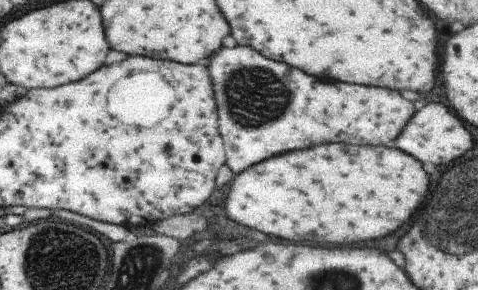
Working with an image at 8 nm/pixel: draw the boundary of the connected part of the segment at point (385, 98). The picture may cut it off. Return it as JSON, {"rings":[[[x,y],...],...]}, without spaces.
{"rings":[[[248,46],[223,47],[223,51],[213,57],[211,71],[217,83],[220,133],[228,156],[226,165],[234,174],[246,171],[273,155],[283,155],[287,151],[305,149],[319,143],[389,145],[415,111],[413,103],[403,99],[397,91],[315,79],[299,69],[293,69],[287,63],[267,59],[262,53]]]}

